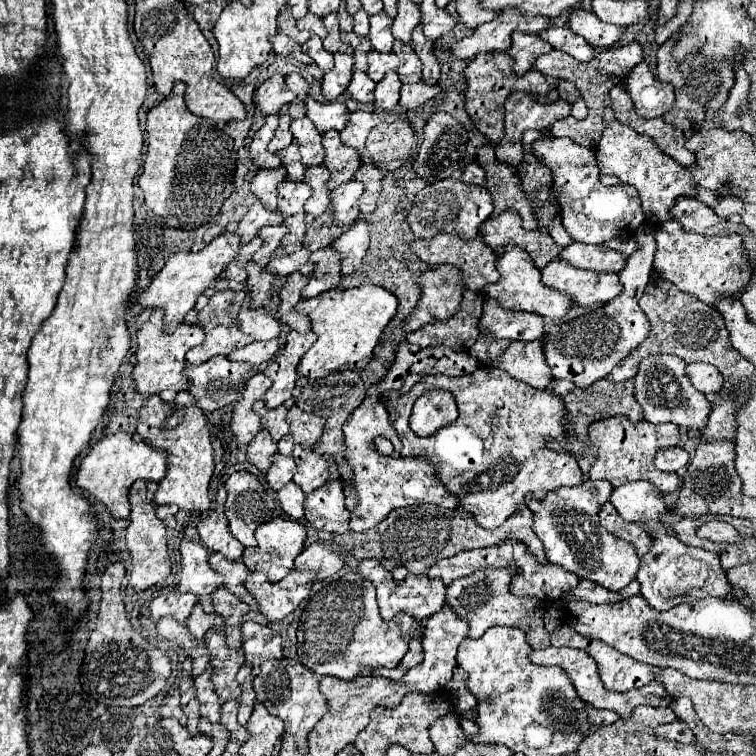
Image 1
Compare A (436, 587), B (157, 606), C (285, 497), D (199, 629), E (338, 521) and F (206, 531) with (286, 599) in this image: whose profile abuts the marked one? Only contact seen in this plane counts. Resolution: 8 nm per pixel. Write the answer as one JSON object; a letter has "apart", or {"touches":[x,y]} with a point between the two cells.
{"A":"apart","B":"apart","C":"apart","D":"apart","E":"apart","F":"apart"}

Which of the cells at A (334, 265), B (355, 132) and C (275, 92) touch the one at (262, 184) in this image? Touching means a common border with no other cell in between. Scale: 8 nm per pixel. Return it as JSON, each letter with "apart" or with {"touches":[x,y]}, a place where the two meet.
{"A":"apart","B":"apart","C":"apart"}

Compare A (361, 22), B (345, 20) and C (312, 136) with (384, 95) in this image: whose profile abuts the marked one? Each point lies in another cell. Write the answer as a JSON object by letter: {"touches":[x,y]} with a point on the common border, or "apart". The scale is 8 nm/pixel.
{"A":"apart","B":"apart","C":"apart"}

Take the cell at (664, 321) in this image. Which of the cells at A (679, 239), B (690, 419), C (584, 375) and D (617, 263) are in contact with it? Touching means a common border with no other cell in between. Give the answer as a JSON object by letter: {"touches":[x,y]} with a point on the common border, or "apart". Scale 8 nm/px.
{"A":{"touches":[682,290]},"B":{"touches":[656,354]},"C":{"touches":[648,321]},"D":"apart"}

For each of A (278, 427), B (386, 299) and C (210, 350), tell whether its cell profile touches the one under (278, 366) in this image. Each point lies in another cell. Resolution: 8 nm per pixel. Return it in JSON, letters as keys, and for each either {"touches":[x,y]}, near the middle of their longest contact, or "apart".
{"A":{"touches":[273,407]},"B":{"touches":[306,351]},"C":"apart"}

